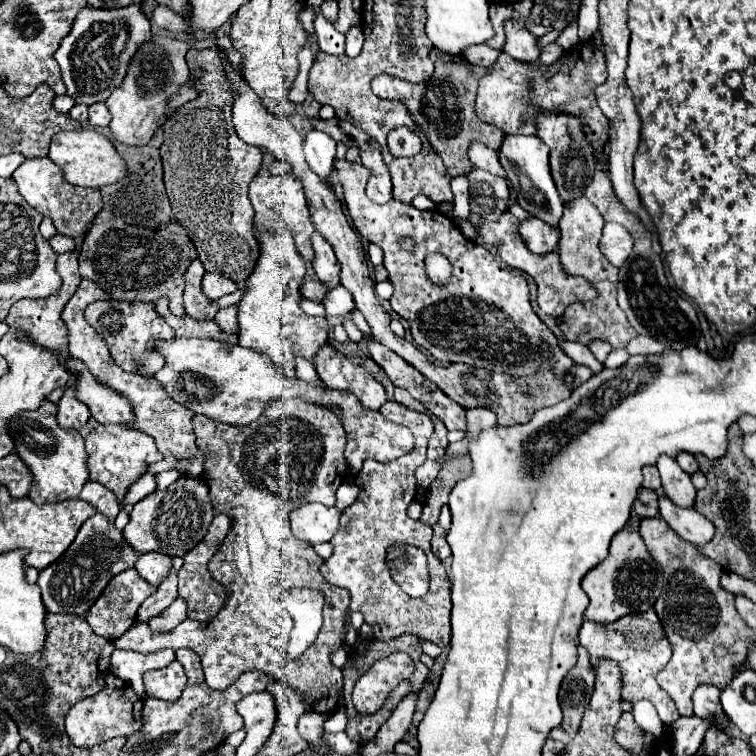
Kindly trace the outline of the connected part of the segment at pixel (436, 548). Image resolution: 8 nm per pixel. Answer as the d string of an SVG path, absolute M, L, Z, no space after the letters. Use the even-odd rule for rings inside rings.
M434 528L434 536L432 536L432 552L440 560L446 560L450 556L450 548L448 548L448 542L446 542L446 532L448 532L448 528Z

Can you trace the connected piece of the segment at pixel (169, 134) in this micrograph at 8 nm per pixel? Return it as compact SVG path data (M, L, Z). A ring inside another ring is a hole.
M218 46L194 52L194 56L186 60L196 60L196 64L204 68L204 76L200 76L200 96L192 100L192 104L184 104L184 108L180 108L180 114L168 118L166 124L162 126L164 142L160 146L160 158L164 166L166 194L172 206L174 220L178 220L178 224L186 230L188 238L194 242L198 258L204 264L206 272L228 276L238 288L242 288L260 258L260 242L252 230L254 210L248 198L248 184L260 170L262 152L260 148L252 148L250 144L242 142L236 136L232 124L234 92L230 88L230 80L222 66Z

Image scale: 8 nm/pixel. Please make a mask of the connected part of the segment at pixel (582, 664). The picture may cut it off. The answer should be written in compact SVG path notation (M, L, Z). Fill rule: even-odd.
M578 646L578 662L562 680L558 698L564 712L564 720L550 732L552 740L568 744L576 736L592 692L594 692L594 670L588 662L588 652L582 646Z

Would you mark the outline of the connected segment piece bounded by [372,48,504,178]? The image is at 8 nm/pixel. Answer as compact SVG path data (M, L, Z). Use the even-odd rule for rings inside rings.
M436 48L432 50L430 58L434 62L434 74L424 84L408 84L394 76L376 76L372 80L372 92L380 98L394 98L406 104L414 124L418 126L420 132L424 132L434 152L444 160L448 174L454 178L454 176L466 174L468 168L472 166L466 156L468 144L472 140L480 140L490 148L498 150L500 142L504 140L504 132L492 124L482 122L474 112L478 80L486 74L486 68L472 66L466 58L446 54Z

